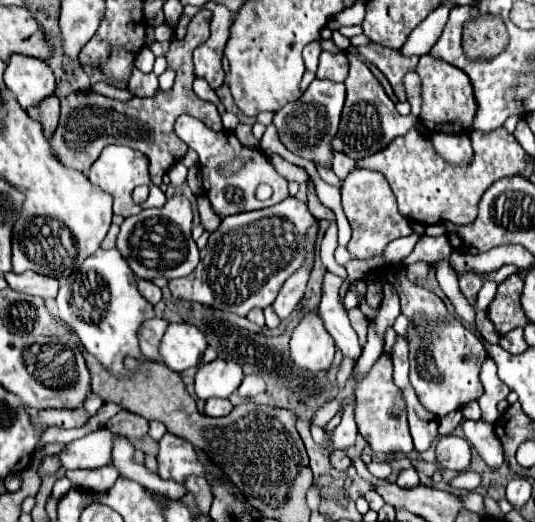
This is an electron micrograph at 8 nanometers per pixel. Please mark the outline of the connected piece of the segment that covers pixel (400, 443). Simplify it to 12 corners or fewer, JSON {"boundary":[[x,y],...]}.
{"boundary":[[381,354],[355,378],[355,422],[375,452],[409,454],[407,406]]}

